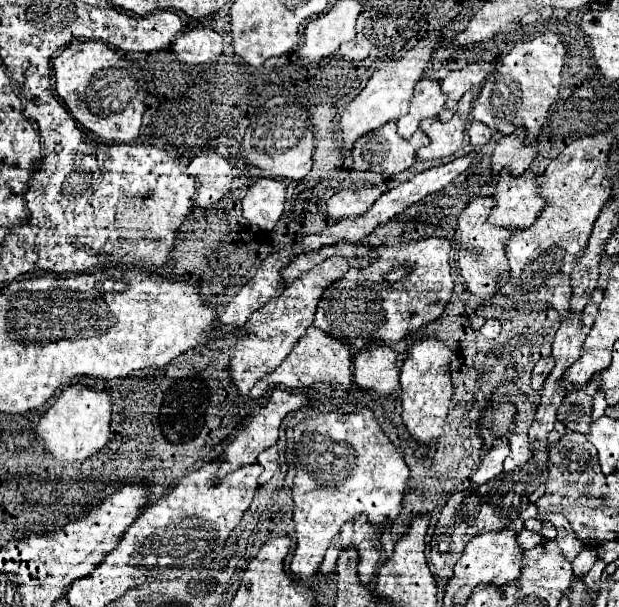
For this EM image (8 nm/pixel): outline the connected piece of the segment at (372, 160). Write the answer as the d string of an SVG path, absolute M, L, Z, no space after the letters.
M389 121L381 129L355 141L355 169L375 171L379 175L397 175L415 163L415 153L421 145L429 145L429 139L421 129L417 129L411 139L401 139L395 121Z

